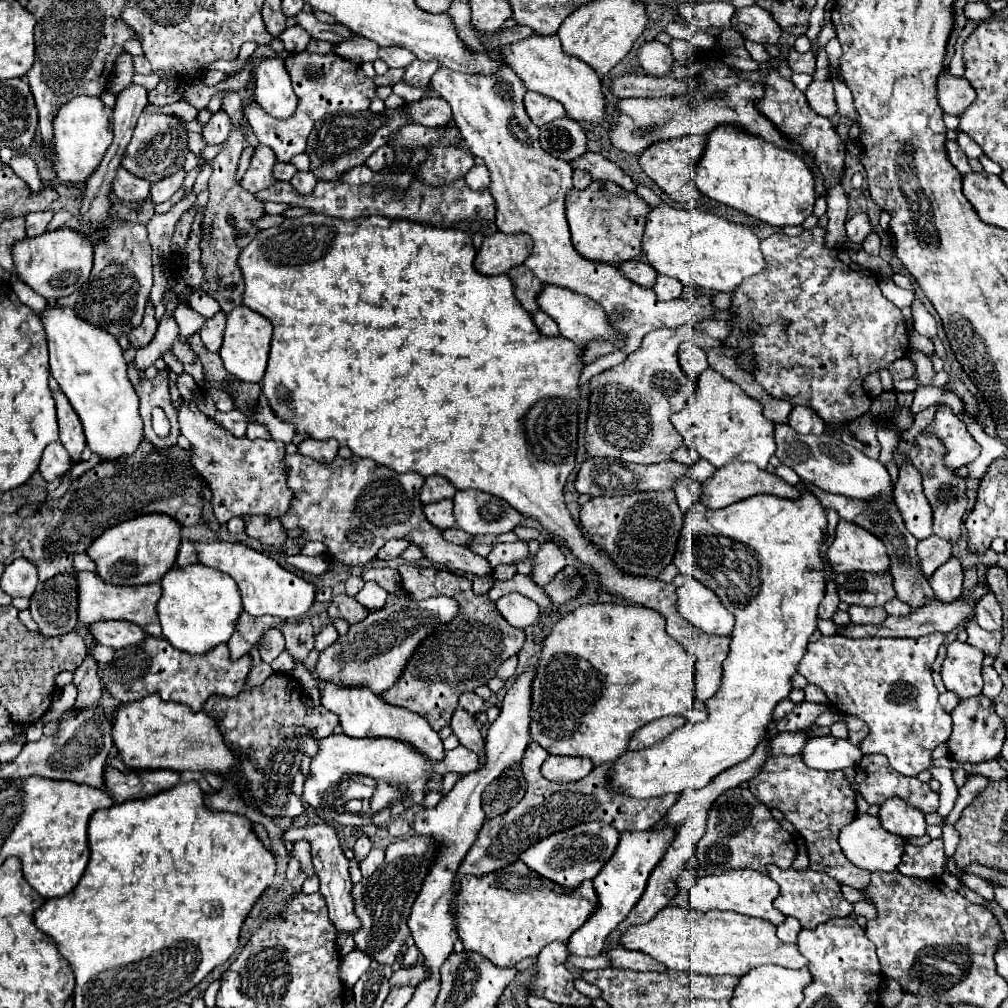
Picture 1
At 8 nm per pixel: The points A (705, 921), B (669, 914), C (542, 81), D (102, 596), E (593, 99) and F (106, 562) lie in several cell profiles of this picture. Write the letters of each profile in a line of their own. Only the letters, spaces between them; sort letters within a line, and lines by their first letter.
A B
C E
D
F

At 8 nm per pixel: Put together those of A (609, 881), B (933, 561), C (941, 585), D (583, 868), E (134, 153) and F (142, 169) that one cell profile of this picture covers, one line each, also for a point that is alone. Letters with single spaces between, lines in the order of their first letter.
A
B
C
D
E F

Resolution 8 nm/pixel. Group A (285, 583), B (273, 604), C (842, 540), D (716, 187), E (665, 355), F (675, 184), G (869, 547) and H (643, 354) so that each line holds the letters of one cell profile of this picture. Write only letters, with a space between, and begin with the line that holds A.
A B
C G
D
E H
F

